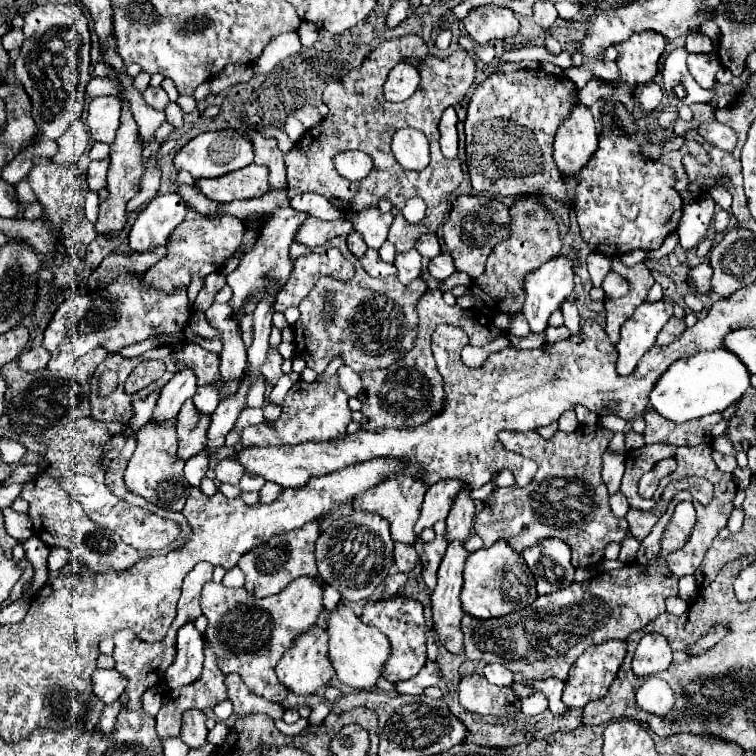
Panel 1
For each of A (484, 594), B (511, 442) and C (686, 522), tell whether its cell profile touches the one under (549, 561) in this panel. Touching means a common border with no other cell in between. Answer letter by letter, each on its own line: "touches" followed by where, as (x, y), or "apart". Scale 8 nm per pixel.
A: touches (531, 573)
B: touches (560, 540)
C: touches (556, 591)

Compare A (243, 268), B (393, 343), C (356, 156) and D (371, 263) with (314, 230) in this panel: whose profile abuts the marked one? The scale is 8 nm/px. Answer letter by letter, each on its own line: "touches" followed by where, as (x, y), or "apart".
A: touches (299, 228)
B: touches (332, 239)
C: apart
D: apart

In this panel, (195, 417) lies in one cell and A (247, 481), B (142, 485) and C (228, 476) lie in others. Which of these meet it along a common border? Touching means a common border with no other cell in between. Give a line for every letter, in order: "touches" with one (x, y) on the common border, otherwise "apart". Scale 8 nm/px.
A: apart
B: touches (177, 441)
C: apart

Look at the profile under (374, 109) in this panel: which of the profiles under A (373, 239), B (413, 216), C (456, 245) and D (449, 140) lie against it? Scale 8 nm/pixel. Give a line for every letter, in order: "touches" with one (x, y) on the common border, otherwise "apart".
A: touches (362, 209)
B: touches (404, 206)
C: touches (445, 215)
D: touches (438, 135)

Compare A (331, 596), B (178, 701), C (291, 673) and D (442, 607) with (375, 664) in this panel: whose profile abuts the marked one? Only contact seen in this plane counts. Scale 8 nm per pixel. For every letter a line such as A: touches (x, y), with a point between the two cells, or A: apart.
A: touches (336, 607)
B: apart
C: touches (329, 654)
D: apart

